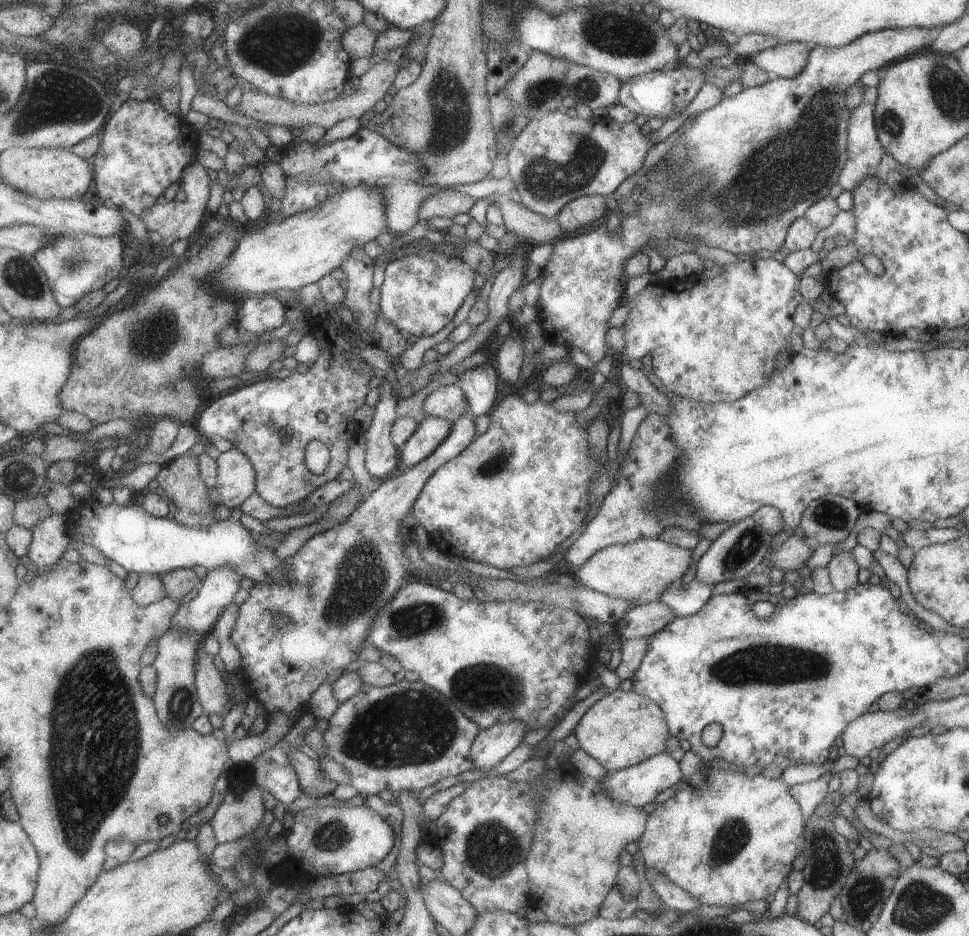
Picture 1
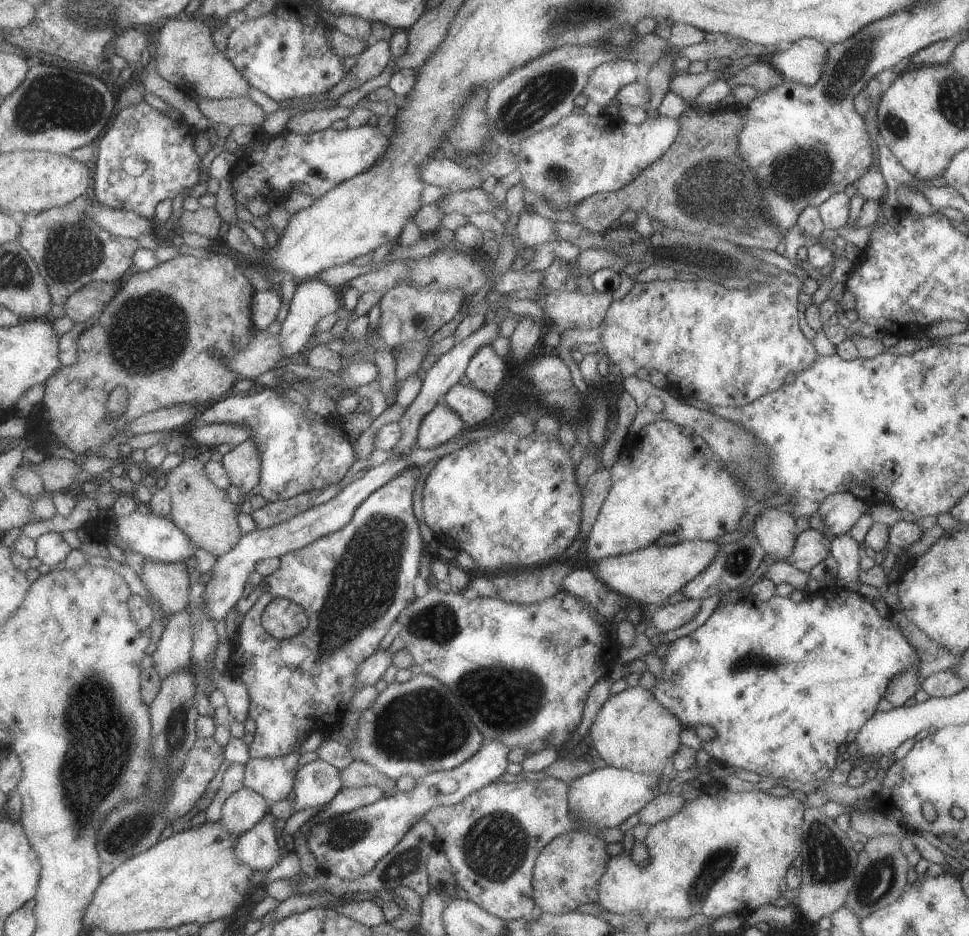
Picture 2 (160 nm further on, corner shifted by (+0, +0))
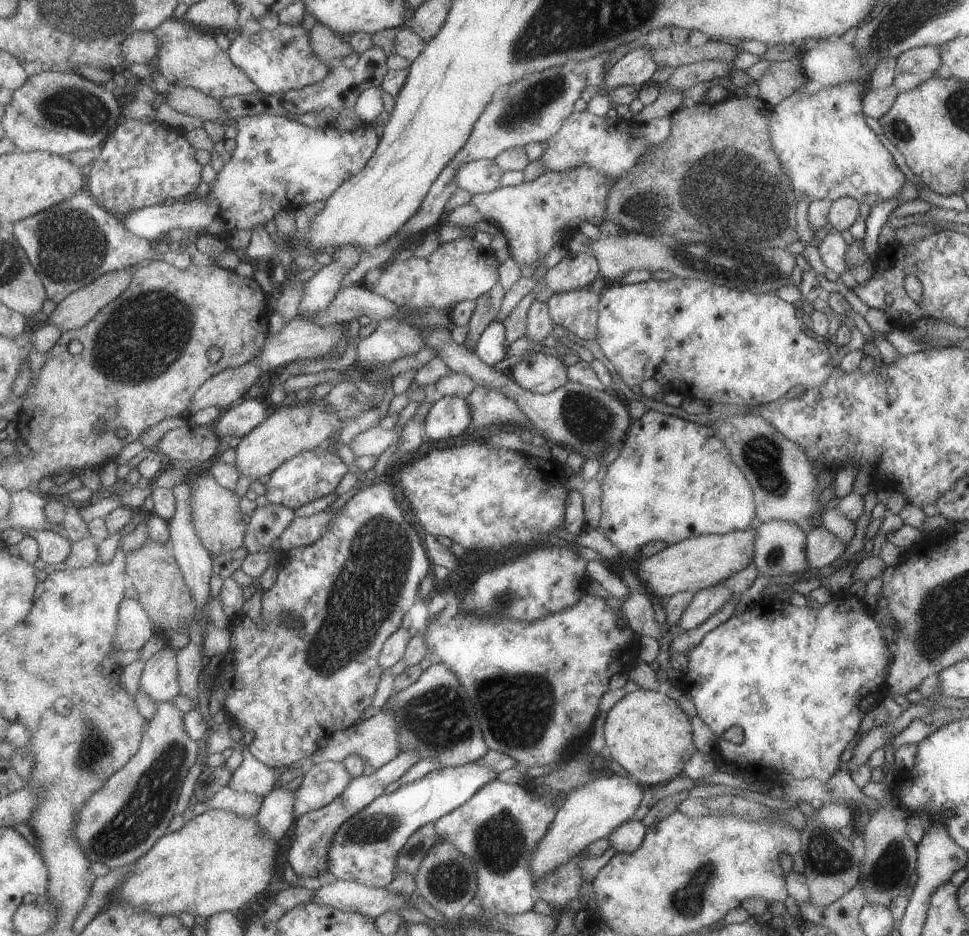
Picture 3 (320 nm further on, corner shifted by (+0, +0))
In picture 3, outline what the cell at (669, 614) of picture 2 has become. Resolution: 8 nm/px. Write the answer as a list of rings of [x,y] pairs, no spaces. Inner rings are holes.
[[[721,583],[701,589],[693,594],[677,625],[684,630],[695,628],[731,599],[736,600],[735,594]]]

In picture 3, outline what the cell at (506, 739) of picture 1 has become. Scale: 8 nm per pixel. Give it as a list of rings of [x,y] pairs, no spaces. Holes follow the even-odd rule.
[[[469,763],[460,767],[443,767],[422,779],[399,786],[392,793],[383,793],[341,825],[330,848],[328,870],[344,881],[370,887],[389,886],[398,876],[400,852],[413,833],[463,806],[477,790],[496,776],[487,765]]]

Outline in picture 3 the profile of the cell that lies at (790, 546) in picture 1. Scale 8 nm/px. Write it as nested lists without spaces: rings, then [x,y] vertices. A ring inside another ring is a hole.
[[[821,526],[807,531],[805,538],[805,554],[810,569],[828,567],[846,548],[831,531]]]

